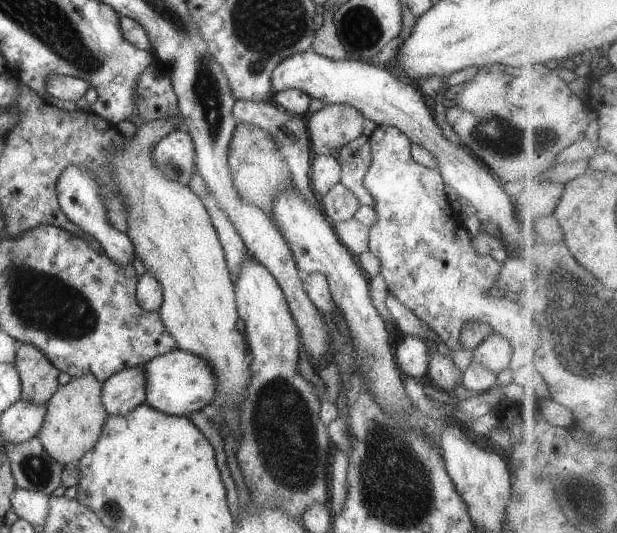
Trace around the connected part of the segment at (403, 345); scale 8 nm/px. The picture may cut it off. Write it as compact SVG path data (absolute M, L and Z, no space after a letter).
M402 336L394 348L394 357L399 371L412 378L421 378L428 373L430 351L419 336Z

